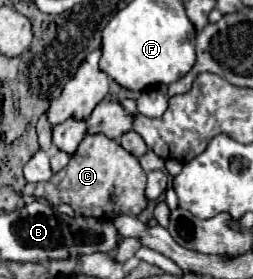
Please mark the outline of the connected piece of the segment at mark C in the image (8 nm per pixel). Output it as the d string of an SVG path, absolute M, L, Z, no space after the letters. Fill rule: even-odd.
M88 134L78 150L74 152L74 156L70 158L68 166L62 168L58 174L54 174L48 182L44 184L26 184L22 194L32 194L32 196L44 196L44 200L48 200L50 204L58 206L62 204L70 204L72 210L78 216L94 216L94 218L110 218L114 212L126 212L128 216L138 216L144 208L146 208L146 196L144 196L144 188L146 188L146 174L140 166L140 162L126 152L116 140L106 138L104 134Z

